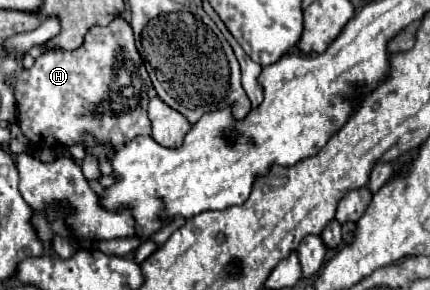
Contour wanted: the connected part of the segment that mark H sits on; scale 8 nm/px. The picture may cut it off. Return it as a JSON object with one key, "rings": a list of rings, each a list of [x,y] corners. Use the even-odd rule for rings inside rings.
{"rings":[[[117,17],[107,27],[89,29],[79,49],[49,51],[35,59],[35,65],[29,69],[29,119],[17,119],[17,125],[33,147],[81,145],[87,153],[83,163],[85,177],[99,179],[99,161],[85,143],[85,135],[113,149],[137,135],[151,135],[147,117],[151,97],[155,97],[155,89],[135,49],[131,25]],[[97,107],[99,115],[95,115]]]}

